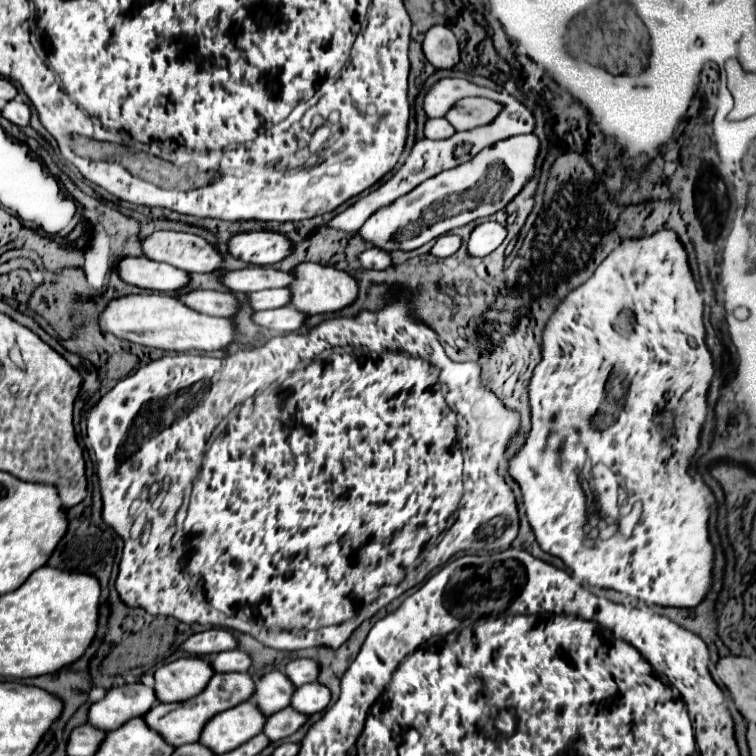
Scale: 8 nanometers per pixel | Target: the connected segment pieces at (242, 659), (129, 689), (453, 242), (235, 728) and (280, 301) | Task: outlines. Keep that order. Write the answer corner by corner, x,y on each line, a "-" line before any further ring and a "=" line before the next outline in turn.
228,650
216,654
210,666
214,672
246,672
250,668
250,656
242,650
=
142,682
116,686
110,688
102,700
90,706
88,724
104,732
116,730
130,718
144,716
154,706
154,702
156,702
154,690
144,686
=
446,234
446,236
440,236
440,238
434,242
434,246
430,248
428,254
436,256
436,258
446,258
446,256
454,254
460,246
462,246
462,240
460,240
458,236
=
252,702
238,704
236,708
230,708
230,712
222,712
220,716
208,720
204,732
200,734
200,744
212,748
216,754
230,752
260,734
264,722
264,714
260,714
=
272,288
272,290
260,290
248,294
246,304
252,310
266,310
266,308
280,308
290,302
288,288

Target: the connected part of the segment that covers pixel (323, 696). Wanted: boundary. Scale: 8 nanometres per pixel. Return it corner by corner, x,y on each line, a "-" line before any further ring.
312,682
294,690
290,706
300,714
310,716
322,712
328,706
328,702
330,702
330,690
318,682

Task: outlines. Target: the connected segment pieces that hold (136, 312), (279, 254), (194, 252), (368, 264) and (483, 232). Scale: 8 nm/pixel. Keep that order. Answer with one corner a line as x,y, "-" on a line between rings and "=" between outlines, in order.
128,294
108,302
108,306
98,316
98,326
102,334
112,334
116,338
128,340
132,344
188,352
188,350
222,350
234,338
234,322
230,318
214,318
206,314
192,312
188,306
180,304
168,294
=
242,232
234,234
228,242
228,254
240,258
242,262
268,266
286,258
292,250
292,244
276,232
=
152,232
142,238
142,254
186,272
214,272
222,262
210,242
190,232
=
370,248
362,254
358,254
358,262
362,268
374,268
374,270
384,270
390,266
390,254
380,250
380,248
=
482,222
478,224
470,236
464,240
464,248
470,256
488,256
506,236
506,228
496,222

